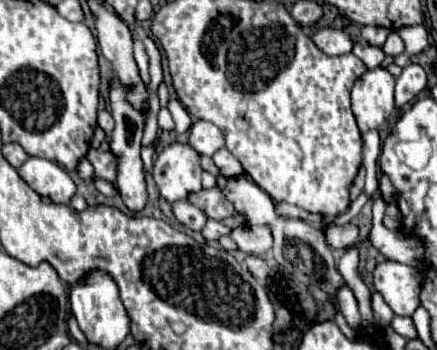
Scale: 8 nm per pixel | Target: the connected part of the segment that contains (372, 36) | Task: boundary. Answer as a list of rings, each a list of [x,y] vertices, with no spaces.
[[[363,26],[363,28],[361,28],[363,38],[365,38],[371,46],[379,46],[379,48],[385,44],[389,32],[391,32],[391,30],[385,30],[385,28],[381,28],[381,26]]]

